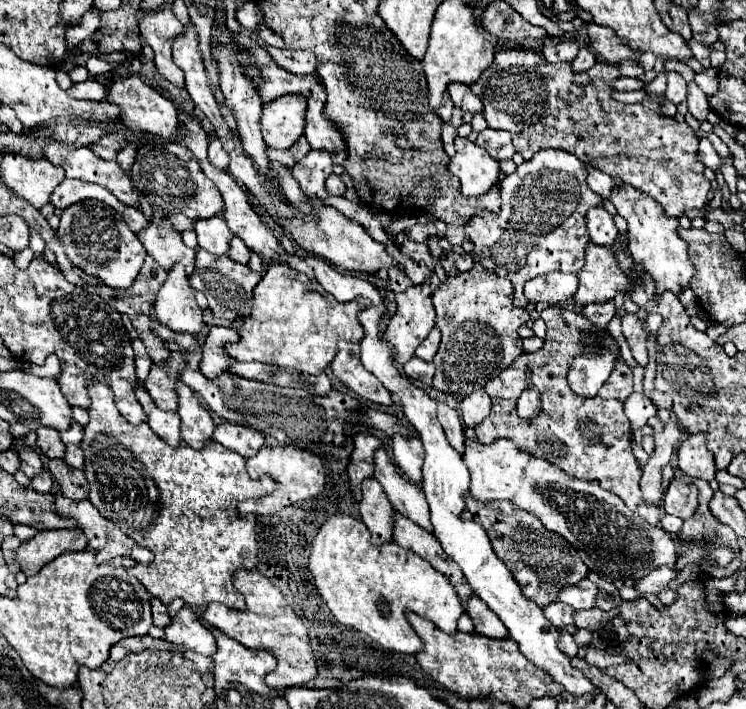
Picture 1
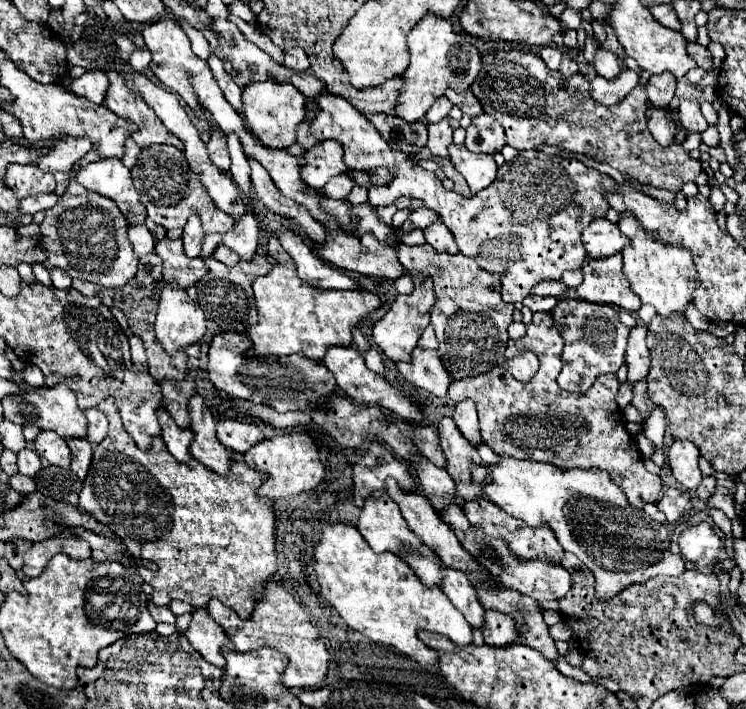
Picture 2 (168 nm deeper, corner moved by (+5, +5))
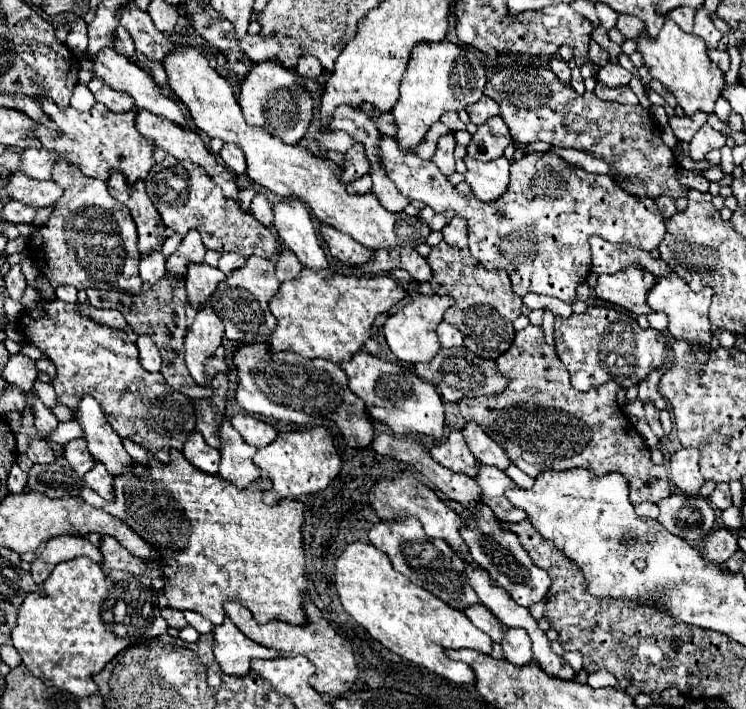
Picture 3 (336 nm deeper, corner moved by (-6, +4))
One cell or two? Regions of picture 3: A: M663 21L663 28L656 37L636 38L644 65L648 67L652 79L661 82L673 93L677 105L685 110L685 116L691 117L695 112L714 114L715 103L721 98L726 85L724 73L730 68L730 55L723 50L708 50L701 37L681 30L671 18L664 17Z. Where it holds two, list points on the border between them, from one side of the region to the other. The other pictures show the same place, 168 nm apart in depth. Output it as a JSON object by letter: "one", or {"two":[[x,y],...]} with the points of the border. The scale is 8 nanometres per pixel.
{"A":{"two":[[708,50],[708,57],[723,73]]}}

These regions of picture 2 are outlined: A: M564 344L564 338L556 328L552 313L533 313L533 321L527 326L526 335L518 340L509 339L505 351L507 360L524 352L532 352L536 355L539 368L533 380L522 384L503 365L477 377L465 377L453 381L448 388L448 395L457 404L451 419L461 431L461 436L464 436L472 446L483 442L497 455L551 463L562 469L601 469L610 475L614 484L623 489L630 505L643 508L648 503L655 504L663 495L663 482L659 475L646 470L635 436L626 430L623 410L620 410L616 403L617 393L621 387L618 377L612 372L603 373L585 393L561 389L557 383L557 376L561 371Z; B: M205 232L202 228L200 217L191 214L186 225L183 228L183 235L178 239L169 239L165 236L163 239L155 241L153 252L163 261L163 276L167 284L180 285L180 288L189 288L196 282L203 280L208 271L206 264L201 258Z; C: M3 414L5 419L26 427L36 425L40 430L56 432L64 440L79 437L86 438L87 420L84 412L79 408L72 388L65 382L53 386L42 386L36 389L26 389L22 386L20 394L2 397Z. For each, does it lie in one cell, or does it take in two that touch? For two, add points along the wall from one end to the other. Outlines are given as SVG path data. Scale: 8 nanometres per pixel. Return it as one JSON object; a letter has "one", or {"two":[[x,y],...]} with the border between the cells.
{"A":{"two":[[457,402],[462,399],[471,399],[475,403],[478,427],[483,441]]},"B":{"two":[[181,237],[185,253],[189,257],[200,257]]},"C":"one"}

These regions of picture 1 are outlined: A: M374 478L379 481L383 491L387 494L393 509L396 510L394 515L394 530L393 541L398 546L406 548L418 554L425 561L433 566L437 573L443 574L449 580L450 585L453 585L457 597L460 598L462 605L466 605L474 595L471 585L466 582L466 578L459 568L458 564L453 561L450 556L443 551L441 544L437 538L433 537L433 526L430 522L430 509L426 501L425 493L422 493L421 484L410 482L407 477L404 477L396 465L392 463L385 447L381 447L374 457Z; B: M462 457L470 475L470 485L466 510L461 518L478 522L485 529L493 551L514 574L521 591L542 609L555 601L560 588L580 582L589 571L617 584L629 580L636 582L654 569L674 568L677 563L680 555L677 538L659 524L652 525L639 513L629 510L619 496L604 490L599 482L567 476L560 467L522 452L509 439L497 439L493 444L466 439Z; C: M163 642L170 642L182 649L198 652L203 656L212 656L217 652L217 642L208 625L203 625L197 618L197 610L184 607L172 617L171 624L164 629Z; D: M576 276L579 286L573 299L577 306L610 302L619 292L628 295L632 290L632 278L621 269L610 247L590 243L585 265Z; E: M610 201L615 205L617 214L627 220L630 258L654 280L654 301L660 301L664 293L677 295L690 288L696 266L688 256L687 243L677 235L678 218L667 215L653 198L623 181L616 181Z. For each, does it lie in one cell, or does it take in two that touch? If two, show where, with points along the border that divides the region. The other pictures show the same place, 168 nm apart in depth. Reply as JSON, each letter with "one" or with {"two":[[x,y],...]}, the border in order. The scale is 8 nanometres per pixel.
{"A":{"two":[[396,513],[400,513],[431,533]]},"B":{"two":[[468,495],[483,502],[507,500],[518,508],[533,513],[577,552],[589,570]]},"C":"one","D":"one","E":"one"}

